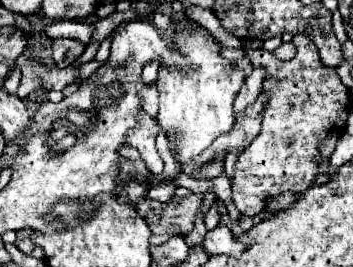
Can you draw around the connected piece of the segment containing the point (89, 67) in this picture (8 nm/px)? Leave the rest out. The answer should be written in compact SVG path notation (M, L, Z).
M26 51L18 57L16 65L22 72L21 85L19 85L16 93L17 97L21 99L25 99L29 93L33 93L37 89L63 91L63 87L67 87L69 83L77 81L79 77L87 79L91 73L95 73L101 67L101 63L91 61L83 67L47 69L45 65L39 65Z

